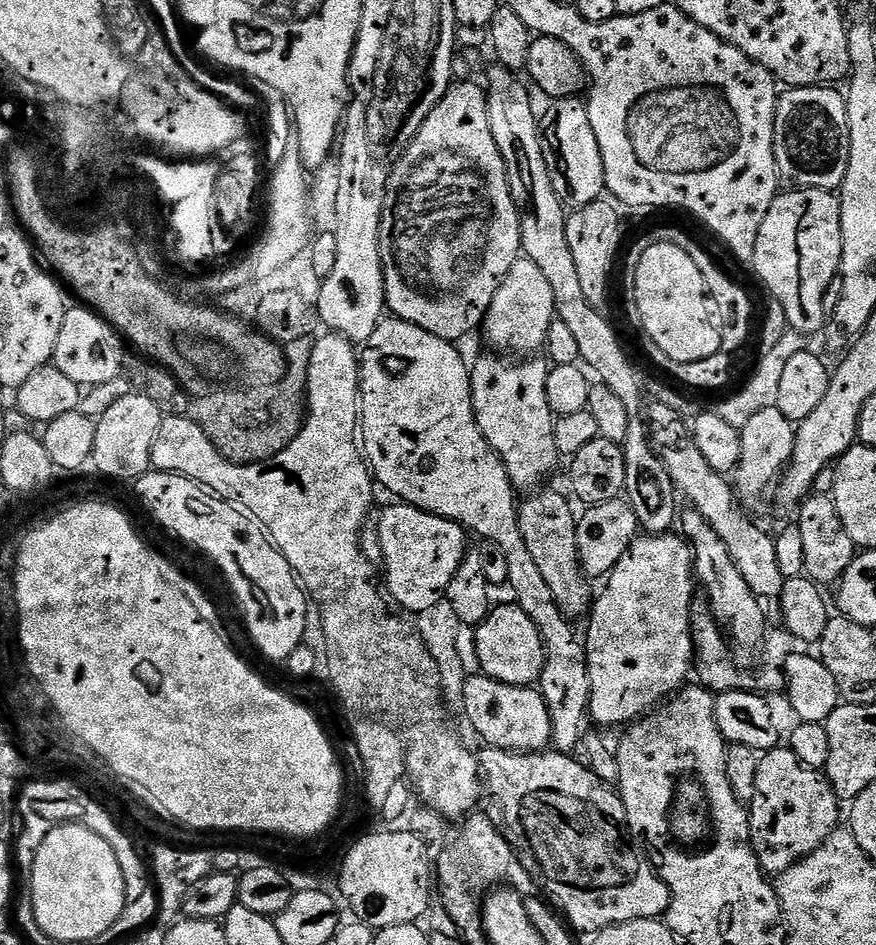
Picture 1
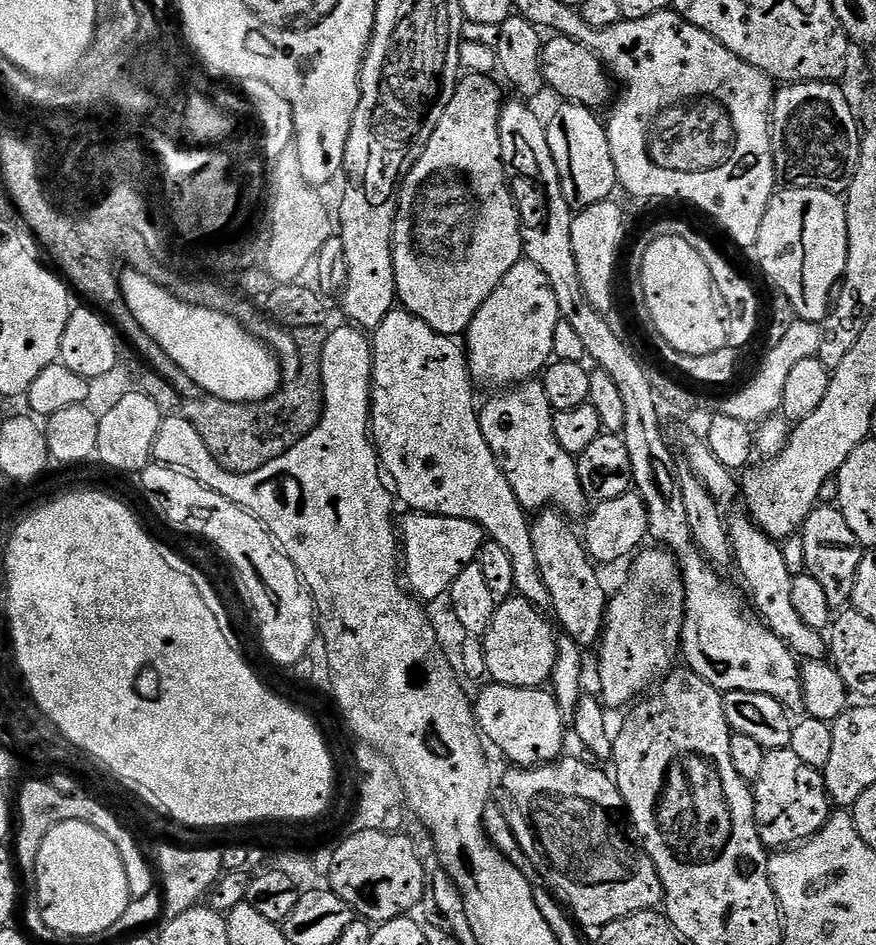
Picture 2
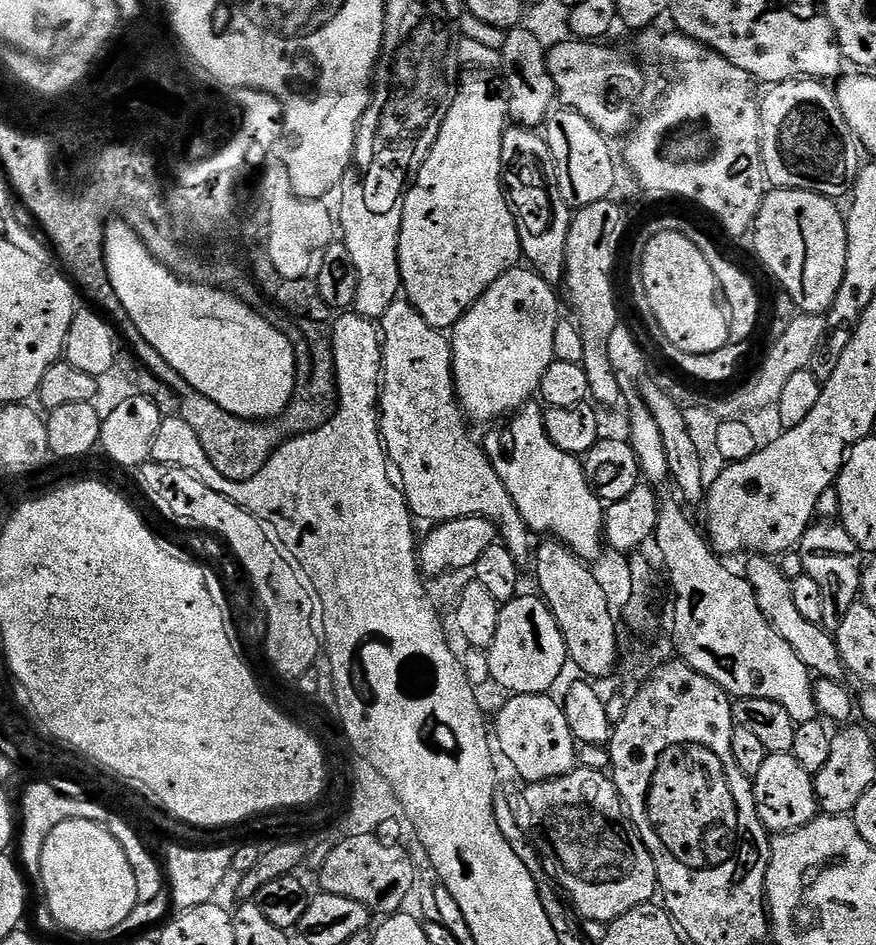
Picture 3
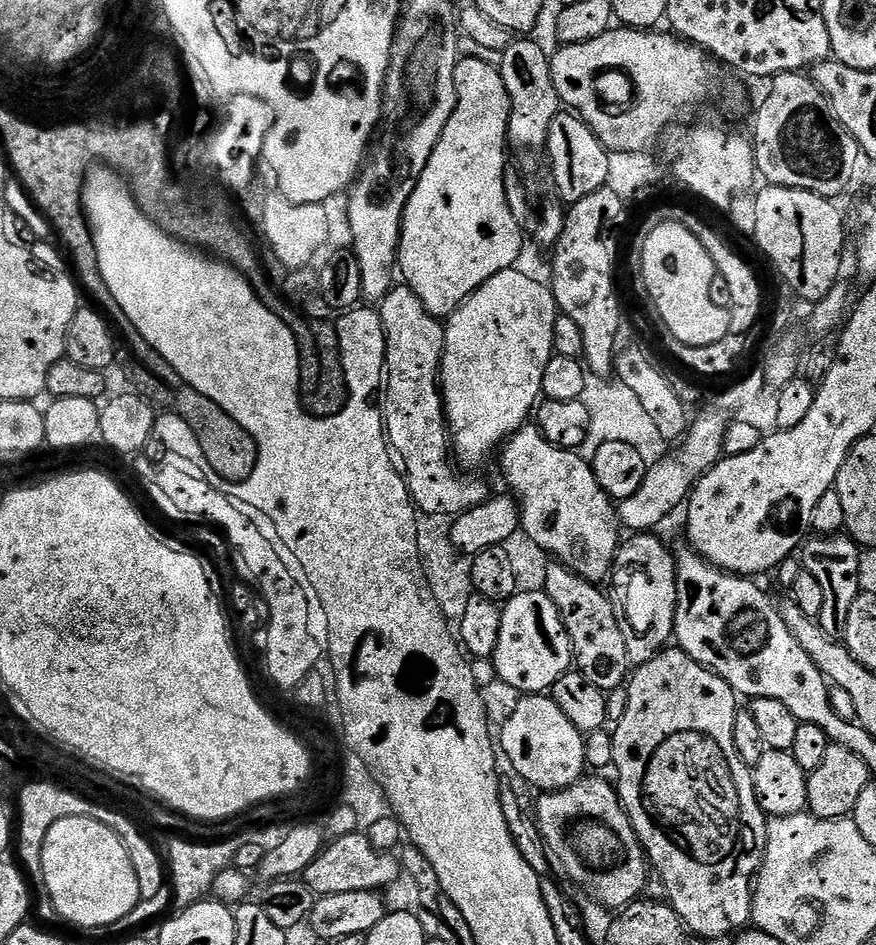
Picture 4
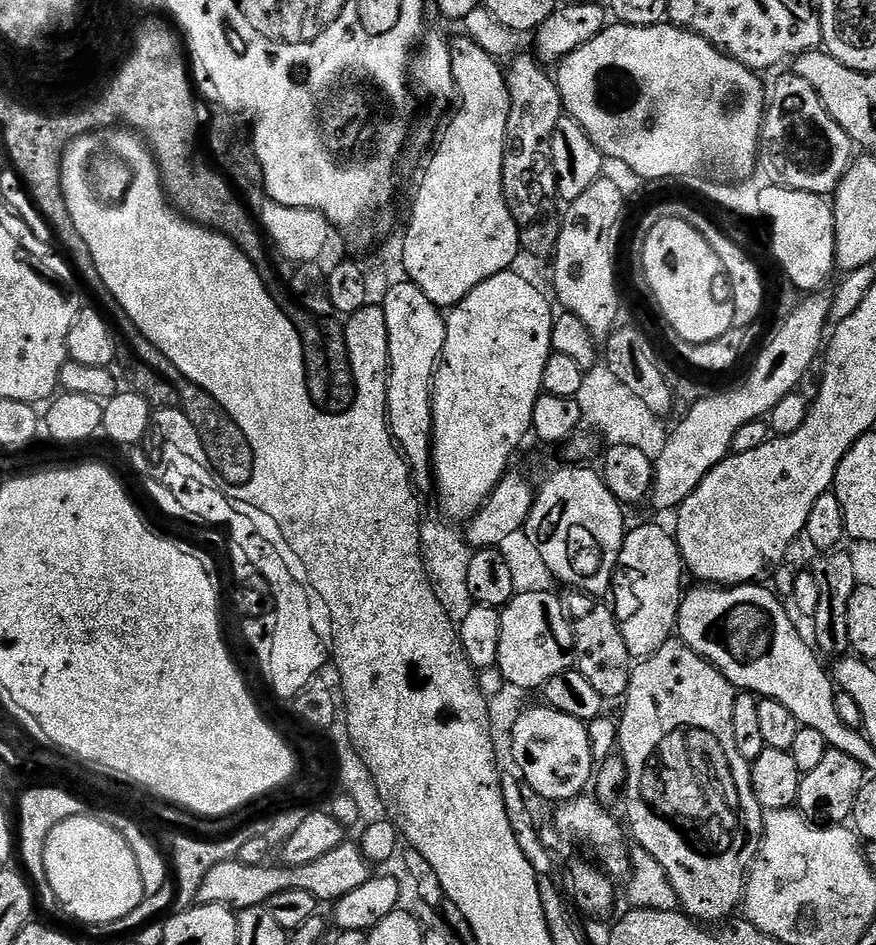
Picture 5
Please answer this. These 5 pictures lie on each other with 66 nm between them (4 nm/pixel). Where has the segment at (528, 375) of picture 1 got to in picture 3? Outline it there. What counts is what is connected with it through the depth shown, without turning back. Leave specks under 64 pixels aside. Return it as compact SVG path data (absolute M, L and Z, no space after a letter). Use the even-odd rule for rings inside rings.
M539 403L525 404L508 422L505 428L482 440L482 447L518 514L522 514L533 533L544 532L540 534L561 540L580 560L595 562L606 548L602 539L606 505L590 490L583 463L550 442L544 425L544 408Z

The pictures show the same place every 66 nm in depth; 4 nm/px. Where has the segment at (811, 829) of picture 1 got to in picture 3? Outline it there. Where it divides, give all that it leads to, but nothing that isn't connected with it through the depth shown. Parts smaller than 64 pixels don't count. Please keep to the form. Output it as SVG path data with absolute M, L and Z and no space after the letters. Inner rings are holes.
M773 752L762 762L762 770L754 777L752 793L756 799L758 818L769 833L793 832L818 815L816 781L813 773L802 770L791 752Z

